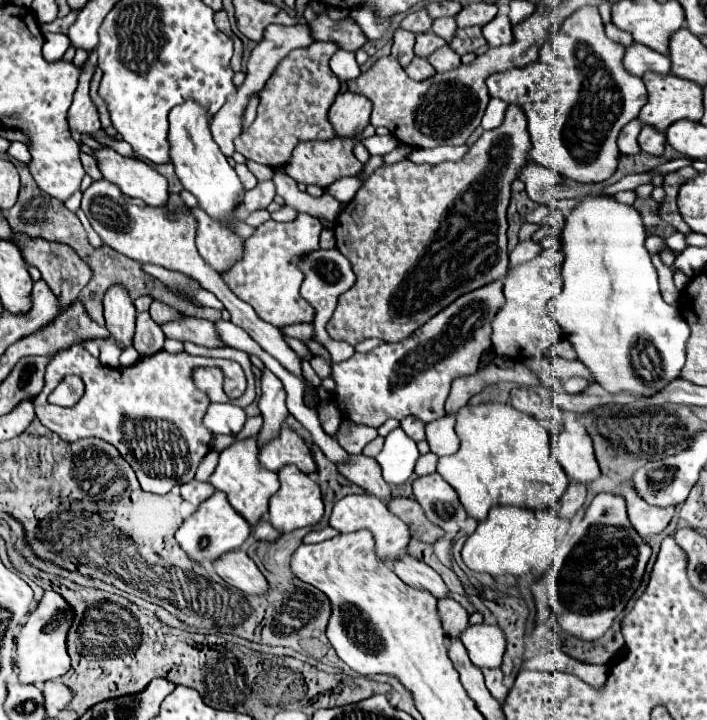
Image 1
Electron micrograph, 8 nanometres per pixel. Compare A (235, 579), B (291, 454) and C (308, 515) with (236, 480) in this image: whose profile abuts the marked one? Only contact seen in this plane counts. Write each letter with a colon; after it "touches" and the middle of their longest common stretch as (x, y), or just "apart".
A: apart
B: touches (260, 464)
C: touches (276, 492)

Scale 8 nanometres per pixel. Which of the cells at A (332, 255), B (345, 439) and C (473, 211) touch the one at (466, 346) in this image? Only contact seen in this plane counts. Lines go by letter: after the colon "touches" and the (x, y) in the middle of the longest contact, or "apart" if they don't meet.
A: touches (345, 359)
B: touches (361, 424)
C: touches (457, 298)

